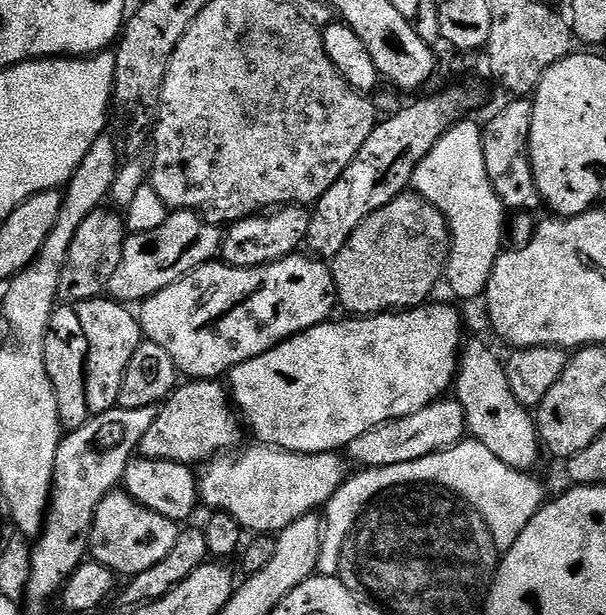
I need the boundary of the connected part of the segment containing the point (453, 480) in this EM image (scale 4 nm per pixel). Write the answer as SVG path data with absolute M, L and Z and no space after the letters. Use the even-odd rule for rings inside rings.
M466 437L453 447L431 453L427 457L419 457L419 461L403 461L403 465L383 465L371 467L350 474L337 492L330 497L323 507L323 534L321 536L321 552L317 562L317 571L322 575L336 576L341 570L341 554L343 545L357 523L357 518L382 493L392 492L402 485L436 485L452 491L459 499L464 499L469 506L481 514L483 521L491 529L491 537L495 541L498 552L510 551L519 541L523 529L535 517L540 507L545 506L547 494L532 474L511 469L511 465L503 465L487 445L478 439Z

